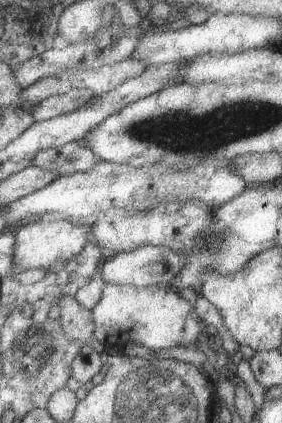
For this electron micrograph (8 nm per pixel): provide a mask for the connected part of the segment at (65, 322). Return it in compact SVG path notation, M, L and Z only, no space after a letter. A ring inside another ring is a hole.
M62 296L57 301L61 330L72 341L88 344L93 333L94 322L91 310L82 307L74 296Z

